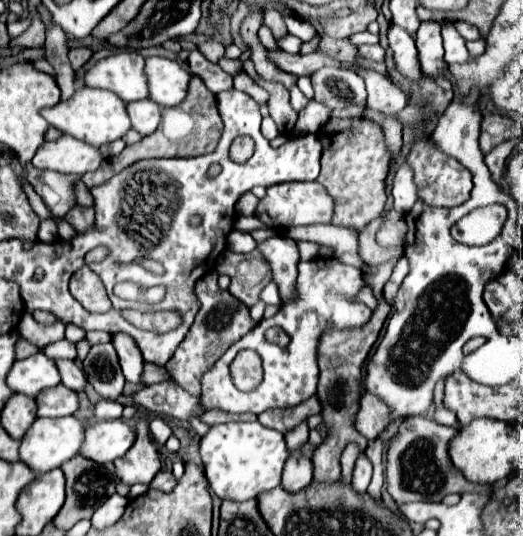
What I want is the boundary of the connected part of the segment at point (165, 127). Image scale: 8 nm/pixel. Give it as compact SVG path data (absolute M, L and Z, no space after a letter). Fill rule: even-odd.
M192 76L190 84L188 84L188 94L182 100L182 104L174 106L174 108L164 108L160 126L152 134L144 136L136 144L128 144L120 154L116 154L112 158L106 158L98 170L84 174L82 182L88 188L94 188L94 186L110 180L112 174L118 174L118 170L124 170L126 166L130 166L130 164L134 164L138 160L144 160L144 158L166 158L166 156L172 158L172 156L202 156L202 154L210 154L216 148L218 140L220 140L222 128L224 128L224 124L222 124L222 118L218 114L214 94L204 86L200 76Z

